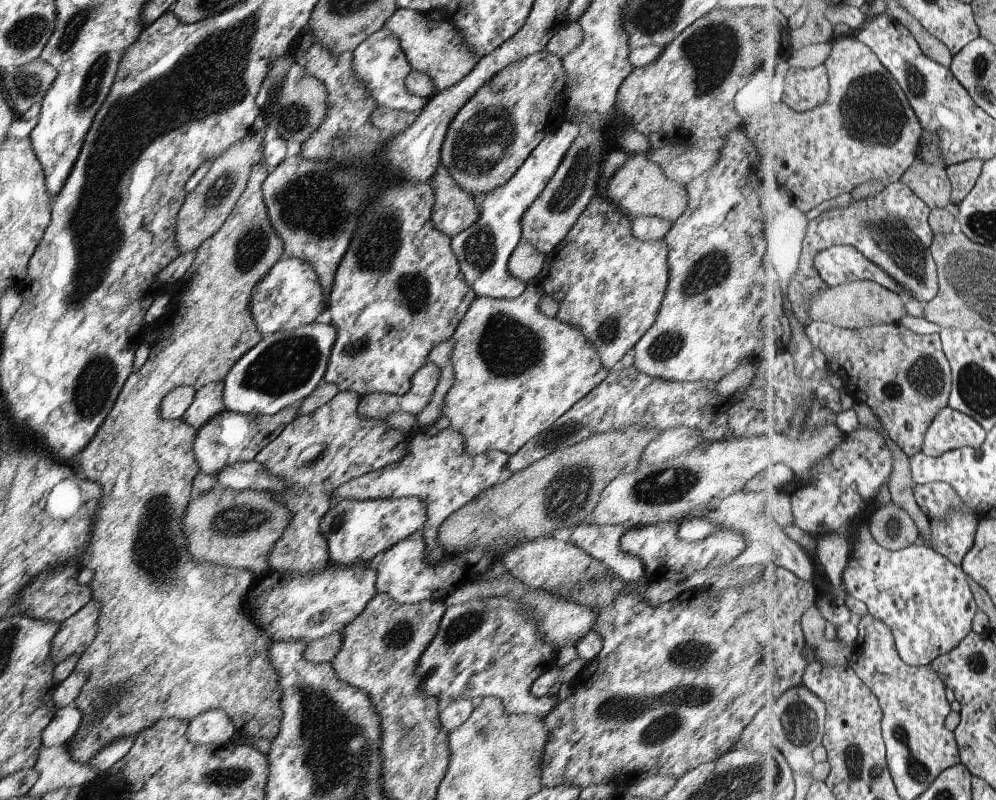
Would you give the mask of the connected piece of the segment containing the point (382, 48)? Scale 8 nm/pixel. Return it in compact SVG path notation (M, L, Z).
M381 27L352 50L352 69L376 106L419 113L431 98L411 94L405 88L404 78L411 69L410 64L401 50L399 39L389 29Z

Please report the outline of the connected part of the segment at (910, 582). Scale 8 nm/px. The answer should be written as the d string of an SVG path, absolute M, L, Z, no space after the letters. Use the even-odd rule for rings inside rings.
M863 522L855 534L850 561L843 573L848 594L861 600L874 617L889 625L896 636L896 645L901 658L913 666L930 665L941 655L951 652L973 630L973 618L979 606L972 591L968 574L945 555L923 544L915 544L900 551L890 551L881 546Z

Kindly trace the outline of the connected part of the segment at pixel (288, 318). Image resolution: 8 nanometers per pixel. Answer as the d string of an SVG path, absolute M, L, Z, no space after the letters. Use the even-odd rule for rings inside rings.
M281 253L267 274L255 284L248 301L255 328L263 337L277 330L283 332L311 324L326 310L322 288L313 267L305 259L290 257L285 253Z

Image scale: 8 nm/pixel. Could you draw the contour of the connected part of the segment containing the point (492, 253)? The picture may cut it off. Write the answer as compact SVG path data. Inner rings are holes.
M561 119L554 134L545 134L533 148L516 173L502 185L473 197L477 206L477 218L465 230L450 238L450 249L454 252L463 278L470 284L477 297L495 297L513 300L524 290L527 283L511 276L506 267L511 251L517 246L520 236L520 218L527 207L541 192L545 183L553 176L564 153L577 138L578 126Z

